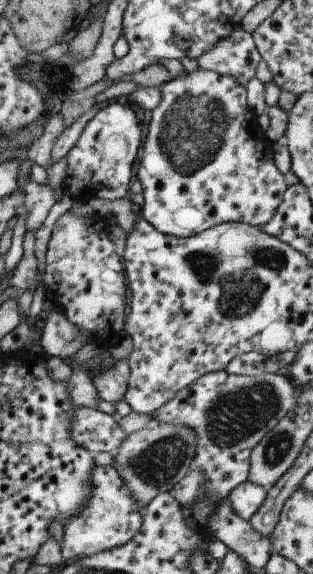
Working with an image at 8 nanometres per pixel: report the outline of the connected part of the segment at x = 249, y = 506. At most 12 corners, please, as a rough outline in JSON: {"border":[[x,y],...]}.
{"border":[[245,481],[231,490],[233,512],[249,522],[267,488]]}

